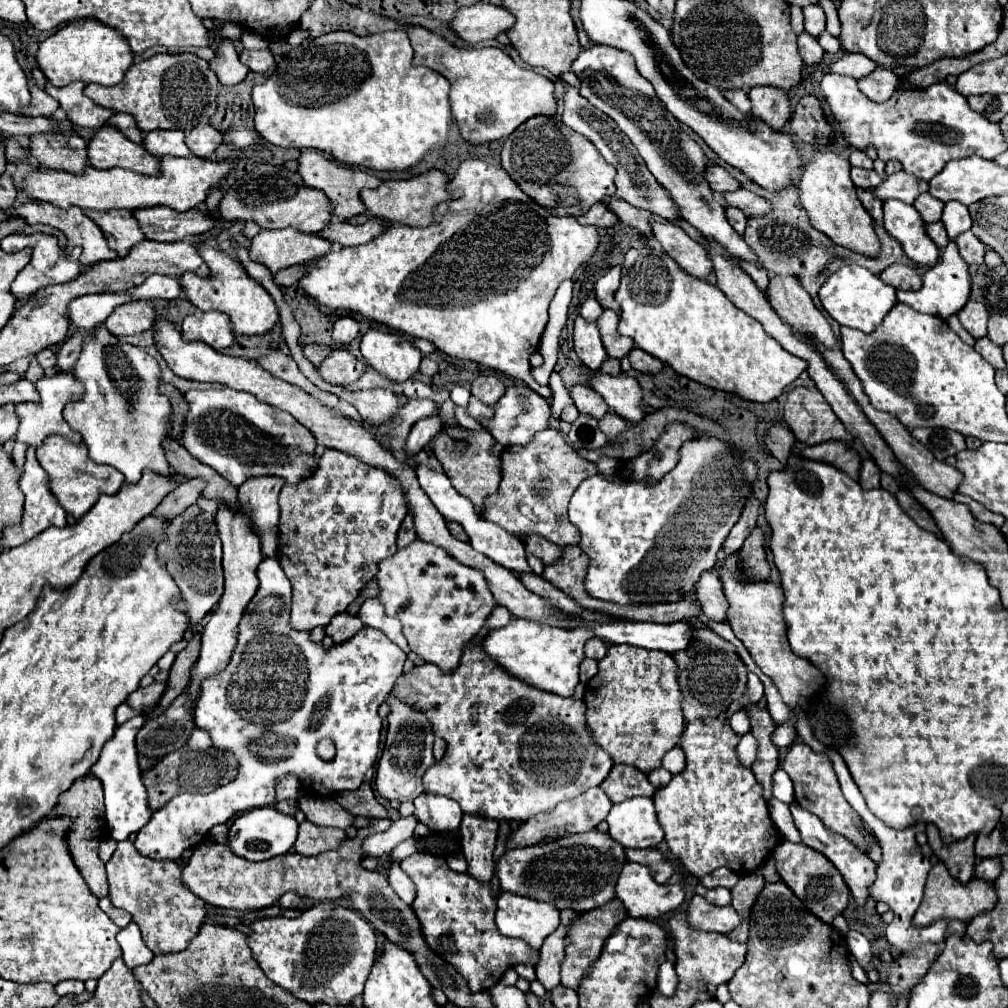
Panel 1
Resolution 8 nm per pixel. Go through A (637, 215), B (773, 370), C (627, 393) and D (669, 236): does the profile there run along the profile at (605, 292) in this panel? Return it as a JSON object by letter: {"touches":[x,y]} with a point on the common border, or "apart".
{"A":"apart","B":{"touches":[618,289]},"C":"apart","D":"apart"}

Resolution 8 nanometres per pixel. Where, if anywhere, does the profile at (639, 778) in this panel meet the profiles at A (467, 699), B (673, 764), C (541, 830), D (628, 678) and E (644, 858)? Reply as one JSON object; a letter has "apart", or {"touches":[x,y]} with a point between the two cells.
{"A":{"touches":[607,774]},"B":"apart","C":{"touches":[607,794]},"D":{"touches":[632,766]},"E":"apart"}

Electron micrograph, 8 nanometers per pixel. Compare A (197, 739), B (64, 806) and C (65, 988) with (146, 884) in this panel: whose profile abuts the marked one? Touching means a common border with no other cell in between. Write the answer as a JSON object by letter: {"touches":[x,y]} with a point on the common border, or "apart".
{"A":"apart","B":{"touches":[106,879]},"C":"apart"}

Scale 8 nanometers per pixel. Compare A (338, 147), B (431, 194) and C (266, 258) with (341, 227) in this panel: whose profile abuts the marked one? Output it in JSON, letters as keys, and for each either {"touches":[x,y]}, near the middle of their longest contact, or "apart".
{"A":"apart","B":{"touches":[377,217]},"C":{"touches":[326,239]}}

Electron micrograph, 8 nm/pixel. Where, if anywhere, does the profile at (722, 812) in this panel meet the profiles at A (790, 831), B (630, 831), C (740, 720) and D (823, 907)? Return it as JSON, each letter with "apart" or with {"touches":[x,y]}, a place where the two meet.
{"A":{"touches":[774,822]},"B":{"touches":[658,819]},"C":{"touches":[733,730]},"D":{"touches":[776,846]}}

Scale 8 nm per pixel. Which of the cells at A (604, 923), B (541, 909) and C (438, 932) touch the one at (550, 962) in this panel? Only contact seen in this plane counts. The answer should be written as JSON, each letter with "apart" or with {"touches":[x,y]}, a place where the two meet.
{"A":{"touches":[565,947]},"B":{"touches":[553,932]},"C":{"touches":[539,958]}}

